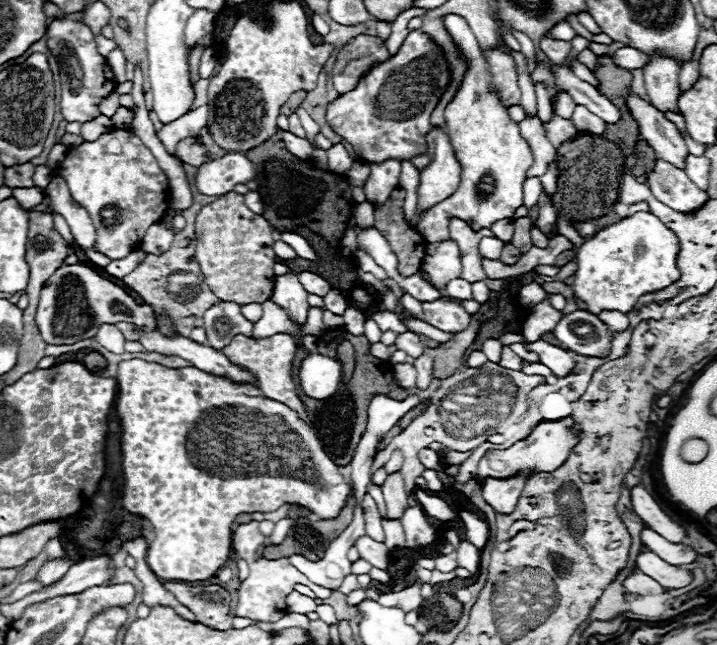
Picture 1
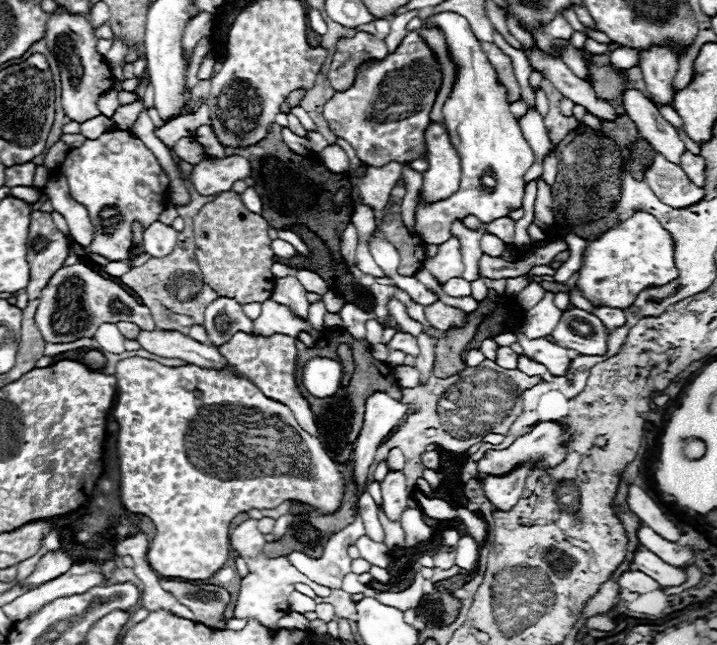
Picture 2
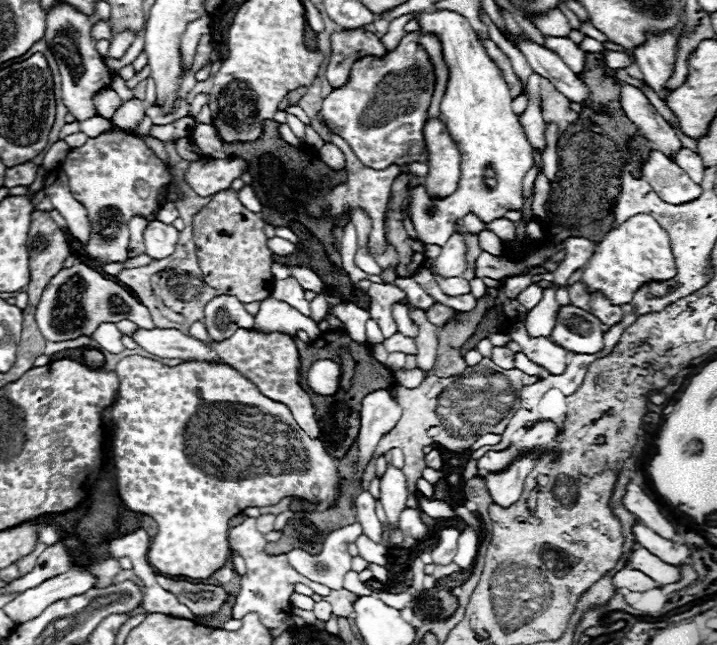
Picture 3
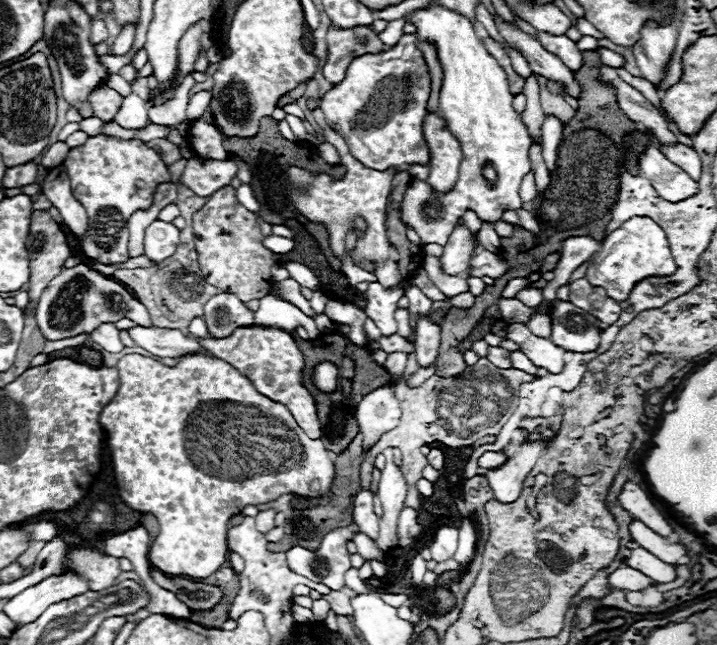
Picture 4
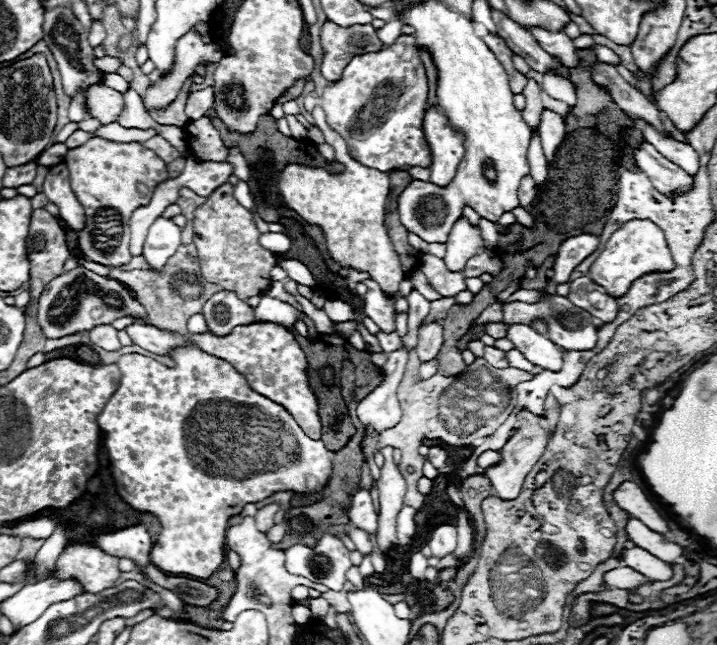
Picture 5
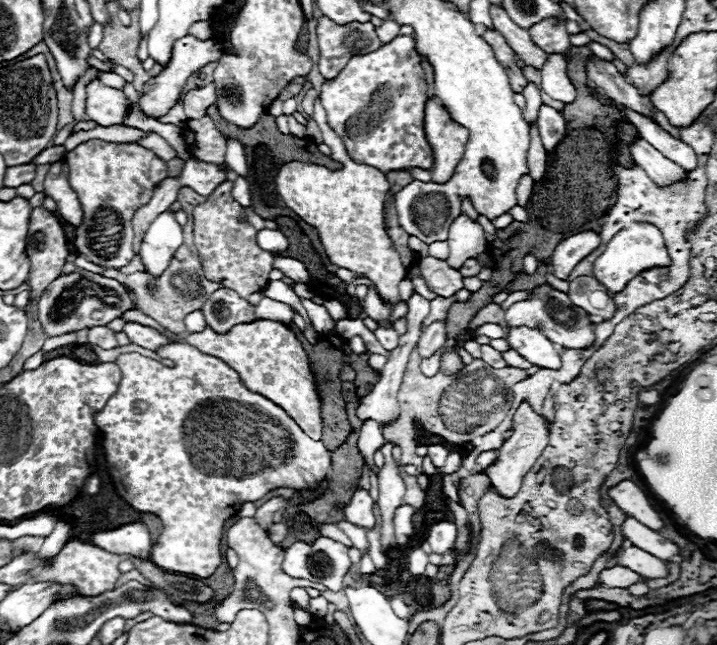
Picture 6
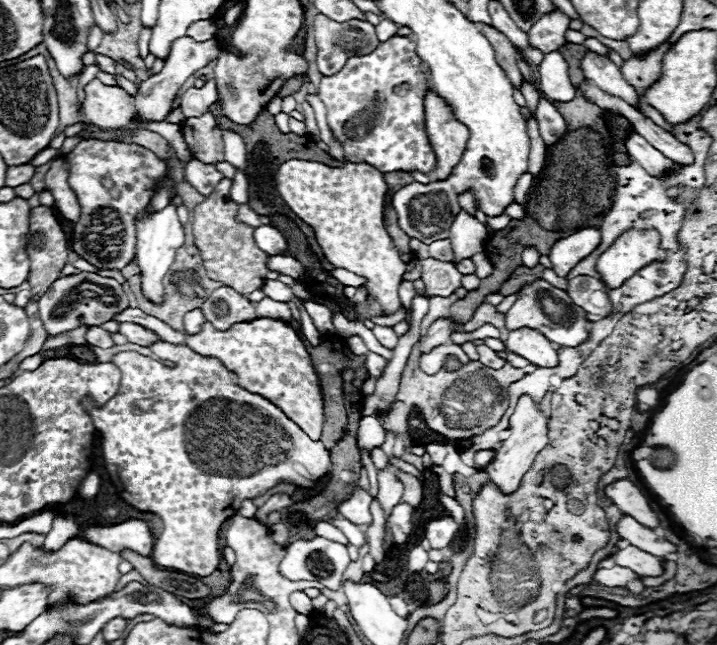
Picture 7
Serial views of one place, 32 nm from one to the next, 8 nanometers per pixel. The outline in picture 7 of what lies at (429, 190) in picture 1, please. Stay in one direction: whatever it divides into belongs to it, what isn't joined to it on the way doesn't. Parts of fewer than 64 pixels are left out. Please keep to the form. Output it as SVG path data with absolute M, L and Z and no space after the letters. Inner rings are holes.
M428 92L424 100L424 112L426 134L436 154L434 178L446 180L464 154L468 142L468 128L456 122L456 118L452 116L452 108L448 108L448 104L444 104L444 100L440 100L440 96L436 96L434 92Z

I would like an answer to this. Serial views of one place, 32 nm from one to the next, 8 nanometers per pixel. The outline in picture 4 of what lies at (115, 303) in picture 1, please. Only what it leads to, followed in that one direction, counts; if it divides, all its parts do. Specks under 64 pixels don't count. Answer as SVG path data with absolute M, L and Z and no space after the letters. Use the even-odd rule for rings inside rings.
M86 264L74 268L64 268L56 278L50 280L48 288L42 292L36 322L46 340L62 340L78 334L90 334L104 322L116 322L122 318L134 320L138 326L152 326L150 314L124 286L116 280L110 280L96 270L90 270Z

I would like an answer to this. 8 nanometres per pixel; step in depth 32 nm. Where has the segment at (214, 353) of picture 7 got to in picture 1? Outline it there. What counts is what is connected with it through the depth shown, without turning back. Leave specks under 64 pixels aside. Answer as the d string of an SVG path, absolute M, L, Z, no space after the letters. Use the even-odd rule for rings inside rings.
M274 334L270 338L258 338L258 340L248 338L248 336L236 336L228 344L228 348L224 348L224 356L228 356L228 360L232 360L234 364L240 364L242 368L252 368L252 372L256 372L256 378L260 380L260 390L268 398L288 404L292 410L300 412L300 418L304 418L310 424L304 404L296 396L296 388L294 388L294 380L292 380L294 354L296 354L296 344L294 344L294 338L288 334Z

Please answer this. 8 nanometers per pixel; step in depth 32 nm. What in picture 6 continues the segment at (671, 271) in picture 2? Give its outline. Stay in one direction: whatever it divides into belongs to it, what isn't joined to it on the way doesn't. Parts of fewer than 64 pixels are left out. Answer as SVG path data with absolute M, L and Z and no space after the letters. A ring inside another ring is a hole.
M632 222L630 226L622 228L606 246L606 250L598 256L598 260L592 266L592 276L606 286L606 290L610 294L622 292L626 288L626 284L636 278L640 272L650 270L654 266L670 266L670 256L668 250L664 246L664 238L662 232L648 222Z

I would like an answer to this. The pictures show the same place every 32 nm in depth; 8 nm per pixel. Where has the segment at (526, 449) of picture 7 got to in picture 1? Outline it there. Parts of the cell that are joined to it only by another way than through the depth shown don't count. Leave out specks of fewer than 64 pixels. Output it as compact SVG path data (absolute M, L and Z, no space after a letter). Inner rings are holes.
M514 476L514 478L508 478L508 480L488 478L482 484L484 500L498 514L512 514L516 504L518 504L518 498L522 494L524 482L526 482L526 476Z

